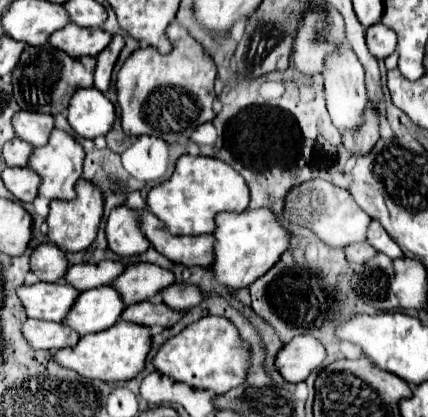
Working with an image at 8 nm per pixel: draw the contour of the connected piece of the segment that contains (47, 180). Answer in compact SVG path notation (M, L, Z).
M54 130L50 134L50 140L46 146L34 148L30 156L30 168L42 178L40 184L40 196L50 198L50 200L72 200L76 196L76 182L82 176L82 164L84 164L84 148L80 142L76 142L70 134L64 130Z

